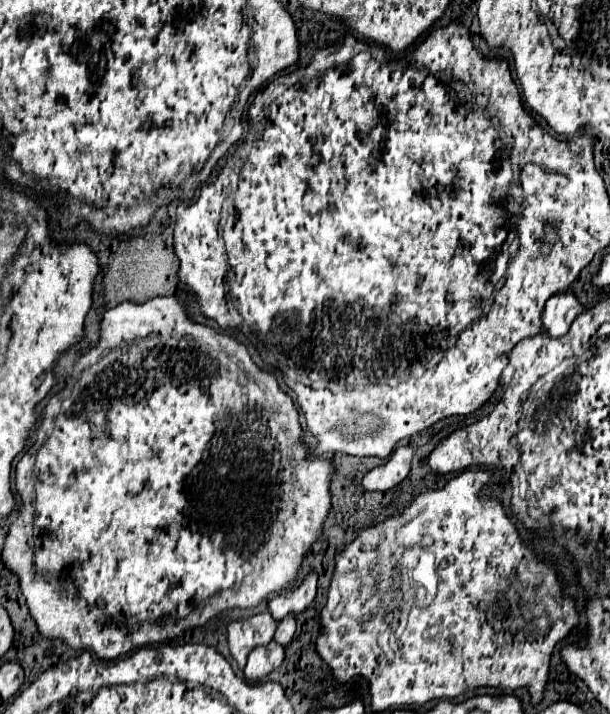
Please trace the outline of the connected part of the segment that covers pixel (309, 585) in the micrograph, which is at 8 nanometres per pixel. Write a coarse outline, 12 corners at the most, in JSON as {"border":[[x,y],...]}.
{"border":[[316,575],[276,595],[268,609],[276,621],[302,613],[316,597]]}

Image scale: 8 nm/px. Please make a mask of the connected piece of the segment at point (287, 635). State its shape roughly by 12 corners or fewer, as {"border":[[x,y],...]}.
{"border":[[294,617],[278,623],[274,641],[282,647],[292,641],[296,631]]}

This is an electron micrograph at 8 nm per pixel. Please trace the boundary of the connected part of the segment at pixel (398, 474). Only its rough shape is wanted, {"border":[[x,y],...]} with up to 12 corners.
{"border":[[398,447],[366,473],[368,491],[388,491],[410,473],[414,449]]}

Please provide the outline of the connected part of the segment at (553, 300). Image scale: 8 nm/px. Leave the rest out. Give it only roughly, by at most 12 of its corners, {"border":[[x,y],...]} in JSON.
{"border":[[572,289],[546,303],[542,327],[560,337],[584,311]]}

